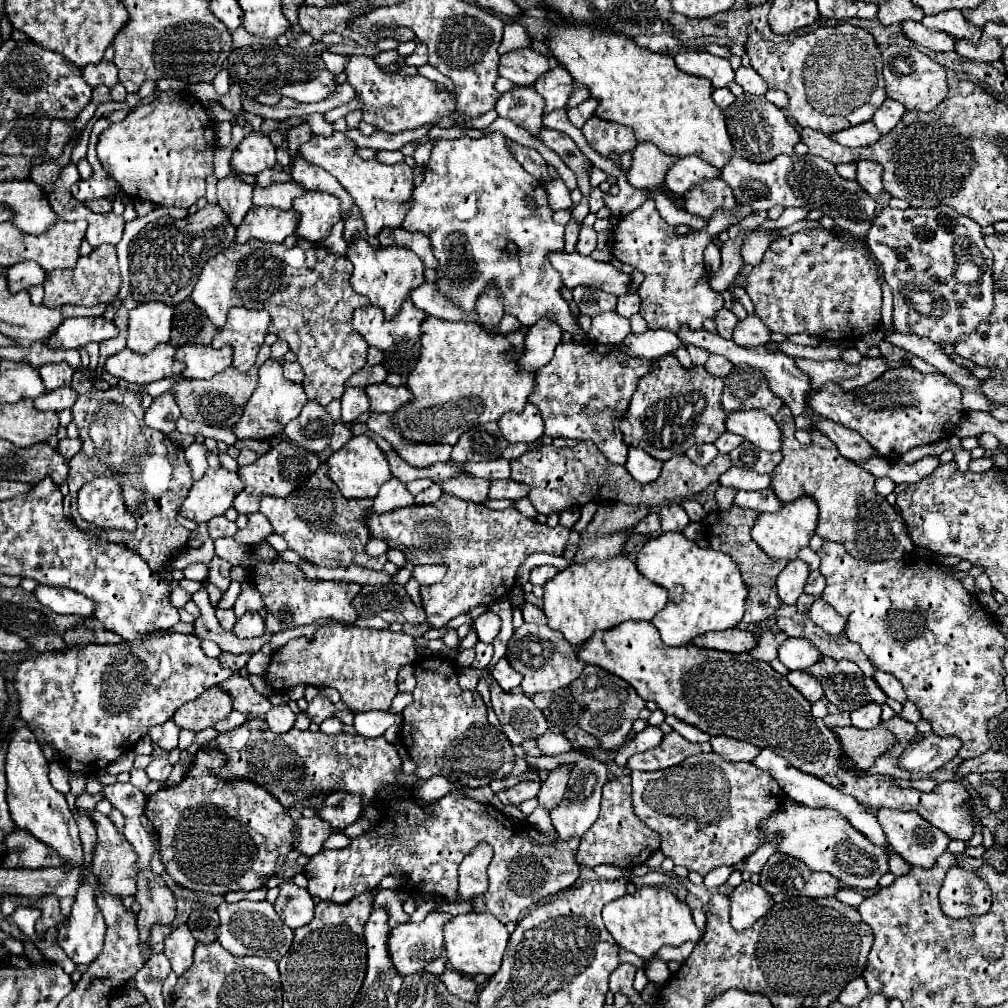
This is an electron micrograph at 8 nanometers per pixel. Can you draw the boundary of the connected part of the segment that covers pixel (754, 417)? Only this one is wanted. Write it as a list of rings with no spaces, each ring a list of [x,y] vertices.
[[[749,410],[749,412],[735,412],[727,418],[727,430],[733,434],[743,436],[745,440],[753,442],[755,446],[777,452],[781,448],[781,430],[775,424],[775,420],[761,410]]]

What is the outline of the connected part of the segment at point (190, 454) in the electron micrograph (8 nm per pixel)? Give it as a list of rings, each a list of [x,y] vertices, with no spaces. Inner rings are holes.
[[[199,442],[191,444],[187,450],[185,450],[185,456],[187,456],[187,464],[191,466],[191,472],[193,472],[193,480],[199,480],[203,478],[205,470],[207,470],[207,448]]]

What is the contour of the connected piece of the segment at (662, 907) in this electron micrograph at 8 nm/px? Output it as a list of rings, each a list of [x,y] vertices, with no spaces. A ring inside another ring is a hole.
[[[645,886],[637,890],[635,894],[625,894],[623,898],[617,898],[615,902],[609,902],[603,908],[603,922],[605,928],[611,932],[613,940],[637,954],[639,958],[645,958],[645,974],[649,982],[663,984],[671,976],[671,971],[665,962],[651,962],[657,956],[657,950],[665,944],[671,946],[681,946],[683,942],[699,942],[701,932],[697,930],[693,918],[691,918],[691,908],[685,902],[679,902],[677,896],[667,888],[667,886]]]

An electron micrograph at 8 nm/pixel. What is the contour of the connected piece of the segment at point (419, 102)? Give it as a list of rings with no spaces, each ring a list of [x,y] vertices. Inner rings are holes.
[[[351,56],[345,66],[347,82],[357,90],[359,98],[365,102],[363,120],[373,124],[377,130],[397,134],[403,130],[413,130],[421,126],[435,126],[441,118],[455,110],[455,94],[447,88],[439,88],[437,82],[423,76],[401,76],[393,72],[383,72],[369,56]]]

